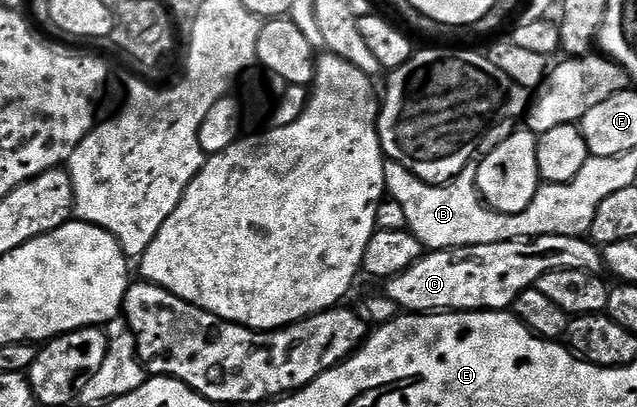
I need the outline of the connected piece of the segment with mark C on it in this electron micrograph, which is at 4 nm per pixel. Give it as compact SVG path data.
M559 235L513 239L496 245L449 247L423 254L411 267L385 280L384 294L406 313L504 311L521 291L531 290L541 275L556 269L580 269L602 275L601 250L589 238Z

